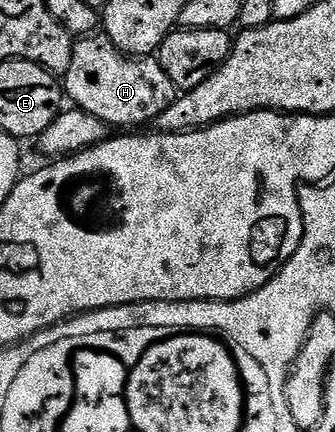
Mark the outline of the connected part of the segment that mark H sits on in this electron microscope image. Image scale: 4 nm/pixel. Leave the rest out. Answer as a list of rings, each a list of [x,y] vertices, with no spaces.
[[[94,32],[92,34],[80,35],[73,43],[71,52],[71,68],[63,75],[63,94],[69,98],[76,109],[87,112],[99,120],[103,120],[110,128],[125,126],[121,128],[141,128],[144,122],[156,123],[157,117],[171,104],[177,101],[179,91],[176,84],[163,72],[160,61],[153,56],[130,56],[125,54],[104,32]]]

